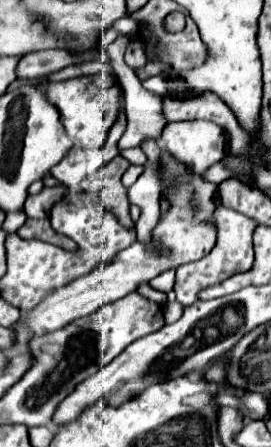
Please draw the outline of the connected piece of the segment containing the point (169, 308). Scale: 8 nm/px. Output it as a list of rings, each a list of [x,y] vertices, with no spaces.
[[[166,303],[164,305],[164,321],[166,323],[172,323],[172,321],[176,321],[178,317],[182,315],[182,307],[180,307],[180,303]]]

